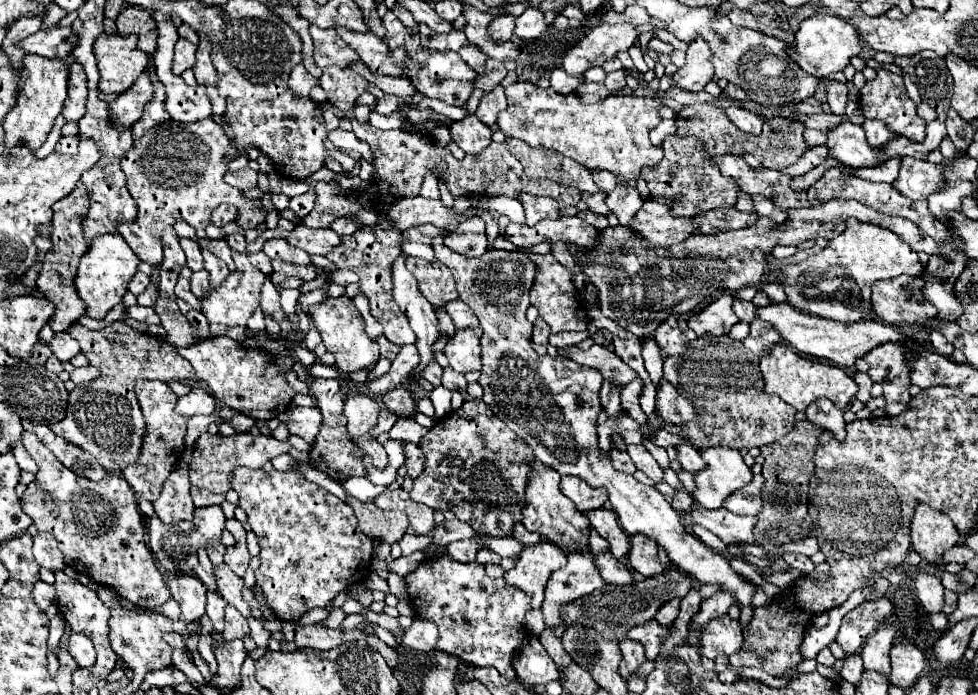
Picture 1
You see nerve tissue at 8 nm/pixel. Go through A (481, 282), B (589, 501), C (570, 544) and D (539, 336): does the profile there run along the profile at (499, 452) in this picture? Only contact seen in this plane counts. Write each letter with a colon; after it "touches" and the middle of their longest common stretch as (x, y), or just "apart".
A: touches (508, 427)
B: apart
C: touches (526, 490)
D: apart

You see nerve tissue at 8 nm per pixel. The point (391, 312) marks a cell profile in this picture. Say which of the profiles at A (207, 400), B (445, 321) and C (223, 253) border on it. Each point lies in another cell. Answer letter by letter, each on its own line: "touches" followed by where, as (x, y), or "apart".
A: apart
B: apart
C: apart

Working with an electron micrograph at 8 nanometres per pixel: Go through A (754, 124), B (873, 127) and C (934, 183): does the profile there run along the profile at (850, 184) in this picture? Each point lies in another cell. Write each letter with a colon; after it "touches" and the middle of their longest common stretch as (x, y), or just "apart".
A: apart
B: apart
C: touches (906, 195)

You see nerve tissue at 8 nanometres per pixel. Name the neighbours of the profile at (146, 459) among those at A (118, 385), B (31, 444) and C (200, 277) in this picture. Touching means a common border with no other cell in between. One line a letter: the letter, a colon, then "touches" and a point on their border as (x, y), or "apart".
A: touches (143, 415)
B: touches (129, 485)
C: apart

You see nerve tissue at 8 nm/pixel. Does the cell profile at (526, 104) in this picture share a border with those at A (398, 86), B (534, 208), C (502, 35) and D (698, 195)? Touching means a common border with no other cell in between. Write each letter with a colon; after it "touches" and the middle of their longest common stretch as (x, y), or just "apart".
A: apart
B: apart
C: apart
D: touches (653, 164)

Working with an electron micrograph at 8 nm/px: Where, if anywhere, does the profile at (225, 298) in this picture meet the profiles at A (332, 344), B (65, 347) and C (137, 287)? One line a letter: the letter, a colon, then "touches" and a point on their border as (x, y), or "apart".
A: apart
B: apart
C: apart

